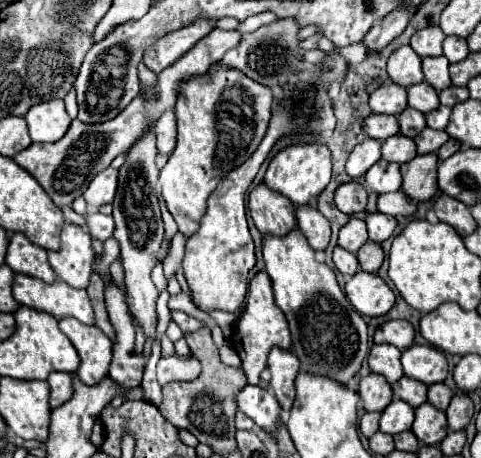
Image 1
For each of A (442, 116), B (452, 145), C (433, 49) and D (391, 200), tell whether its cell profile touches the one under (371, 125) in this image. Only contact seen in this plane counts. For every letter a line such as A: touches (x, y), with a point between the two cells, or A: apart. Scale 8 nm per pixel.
A: apart
B: apart
C: apart
D: apart

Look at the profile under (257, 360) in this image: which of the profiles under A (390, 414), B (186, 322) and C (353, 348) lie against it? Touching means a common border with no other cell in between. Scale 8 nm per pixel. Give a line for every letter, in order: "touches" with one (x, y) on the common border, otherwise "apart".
A: apart
B: apart
C: touches (279, 308)

